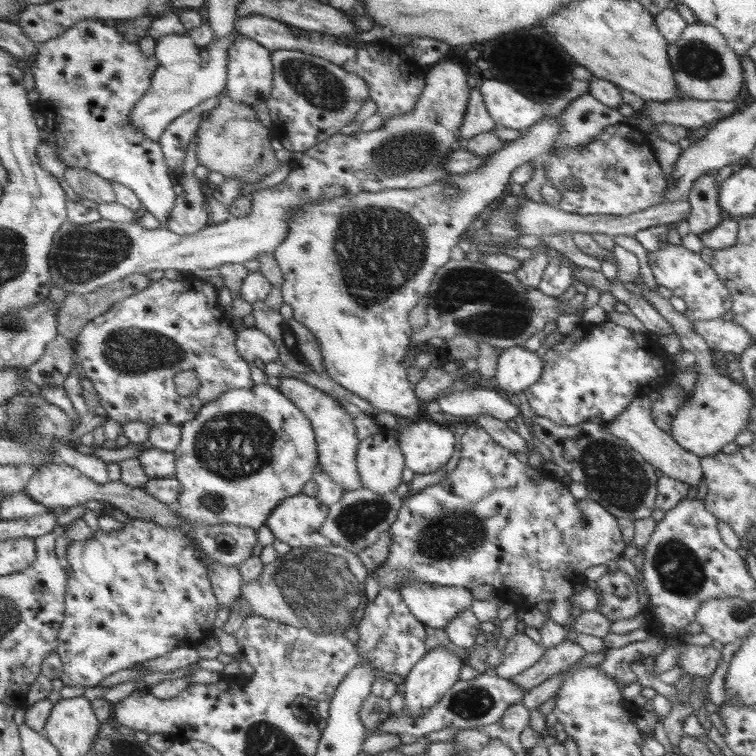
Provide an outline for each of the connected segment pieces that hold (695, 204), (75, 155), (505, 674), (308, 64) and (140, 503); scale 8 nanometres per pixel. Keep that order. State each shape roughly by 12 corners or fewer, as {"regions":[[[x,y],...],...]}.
{"regions":[[[715,172],[699,178],[687,196],[689,234],[705,236],[723,222]],[[111,22],[39,44],[43,136],[69,168],[133,188],[167,228],[163,146],[125,130],[151,88]],[[525,634],[507,640],[503,662],[493,670],[511,682],[545,650]],[[273,52],[277,140],[307,152],[373,96],[359,74]],[[55,462],[35,470],[27,496],[49,510],[111,504],[161,526],[179,524],[145,488],[97,484]]]}

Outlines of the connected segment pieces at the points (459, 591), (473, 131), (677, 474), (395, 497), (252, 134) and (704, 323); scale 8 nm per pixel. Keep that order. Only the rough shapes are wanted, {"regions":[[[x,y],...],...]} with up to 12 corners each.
{"regions":[[[399,584],[411,612],[431,628],[447,628],[475,604],[469,588]],[[481,86],[471,88],[465,140],[493,132],[491,116]],[[649,392],[607,422],[661,476],[705,484],[699,458],[651,422]],[[415,474],[407,494],[347,492],[321,532],[363,552],[399,520],[405,500],[443,482]],[[225,98],[201,118],[201,164],[255,182],[279,166],[269,128]],[[689,320],[707,346],[737,358],[751,336],[735,322]]]}

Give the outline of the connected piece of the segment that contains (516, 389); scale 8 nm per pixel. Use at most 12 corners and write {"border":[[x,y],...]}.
{"border":[[503,350],[495,384],[519,394],[539,382],[543,360]]}

